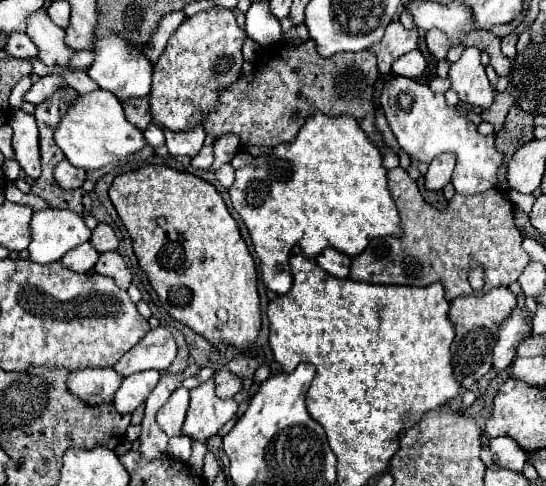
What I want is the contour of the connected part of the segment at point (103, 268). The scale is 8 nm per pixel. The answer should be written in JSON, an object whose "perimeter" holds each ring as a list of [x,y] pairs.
{"perimeter":[[[118,251],[100,255],[100,259],[94,265],[94,271],[100,275],[106,275],[106,277],[112,277],[120,289],[128,289],[128,285],[132,283],[130,269],[126,267],[126,263]]]}

